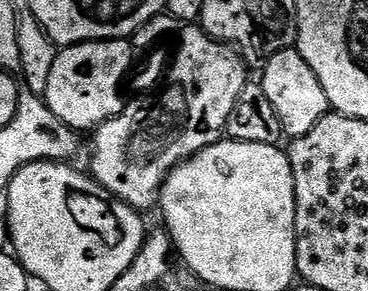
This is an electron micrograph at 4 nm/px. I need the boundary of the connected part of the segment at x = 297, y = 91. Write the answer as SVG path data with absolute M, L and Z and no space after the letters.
M294 47L282 48L277 54L273 54L262 65L263 77L261 83L265 90L265 98L277 110L277 118L281 118L283 135L287 138L304 136L321 122L323 116L328 115L329 105L327 95L309 62L301 58L301 54Z

